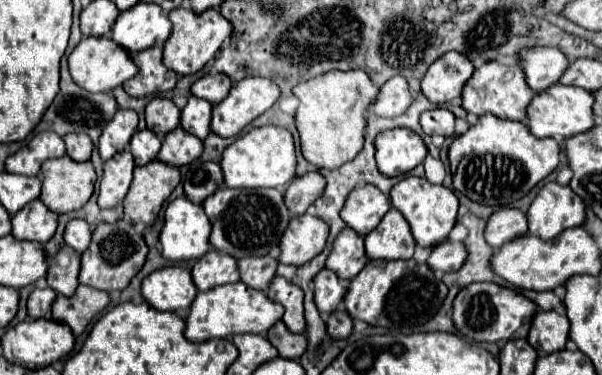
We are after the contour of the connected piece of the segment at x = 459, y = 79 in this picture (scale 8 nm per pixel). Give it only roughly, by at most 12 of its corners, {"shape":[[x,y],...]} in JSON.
{"shape":[[449,51],[427,69],[421,93],[433,105],[461,97],[471,61]]}

